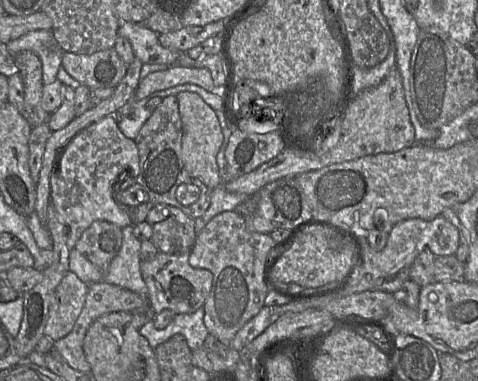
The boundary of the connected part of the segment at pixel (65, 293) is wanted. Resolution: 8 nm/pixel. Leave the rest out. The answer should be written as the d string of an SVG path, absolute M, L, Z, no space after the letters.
M70 270L55 289L44 335L56 341L68 335L80 315L89 285Z

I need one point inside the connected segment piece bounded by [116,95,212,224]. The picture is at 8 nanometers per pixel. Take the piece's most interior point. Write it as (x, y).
(159, 141)

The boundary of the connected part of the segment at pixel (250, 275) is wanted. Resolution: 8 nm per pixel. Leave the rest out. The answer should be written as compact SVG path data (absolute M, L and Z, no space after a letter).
M224 211L214 216L197 234L195 243L189 254L189 264L194 268L211 271L213 284L204 308L204 324L208 333L215 336L227 347L235 334L264 306L268 289L263 281L263 270L268 252L275 241L270 234L251 232L246 226L244 217L237 211Z

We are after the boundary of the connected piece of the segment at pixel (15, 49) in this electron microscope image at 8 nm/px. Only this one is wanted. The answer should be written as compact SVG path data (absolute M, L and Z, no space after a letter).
M52 30L30 31L6 45L13 57L24 50L29 50L40 58L43 85L51 84L57 79L64 51L54 38Z

